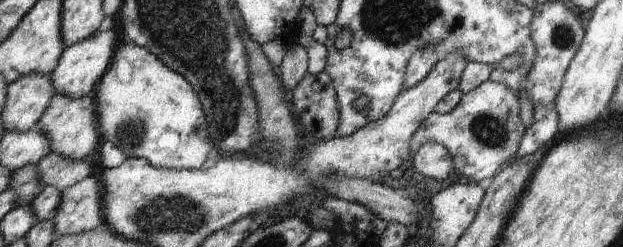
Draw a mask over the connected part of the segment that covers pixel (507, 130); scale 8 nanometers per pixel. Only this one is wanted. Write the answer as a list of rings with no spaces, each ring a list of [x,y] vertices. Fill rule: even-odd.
[[[486,80],[464,94],[454,110],[444,114],[436,111],[428,114],[428,118],[418,126],[410,140],[412,154],[426,142],[437,142],[452,156],[454,170],[458,175],[463,174],[478,184],[486,185],[506,162],[516,159],[515,154],[525,133],[518,95],[496,80]]]

